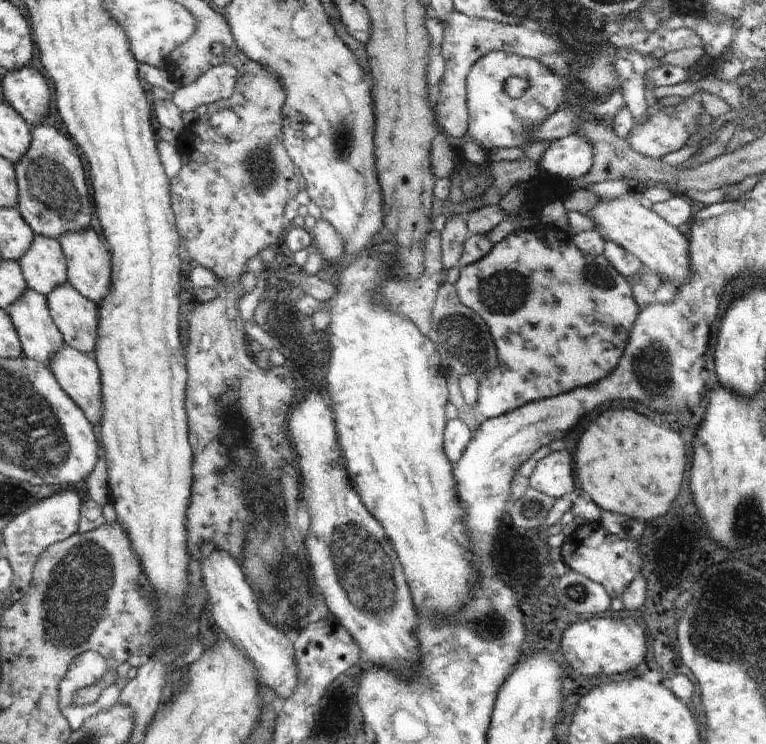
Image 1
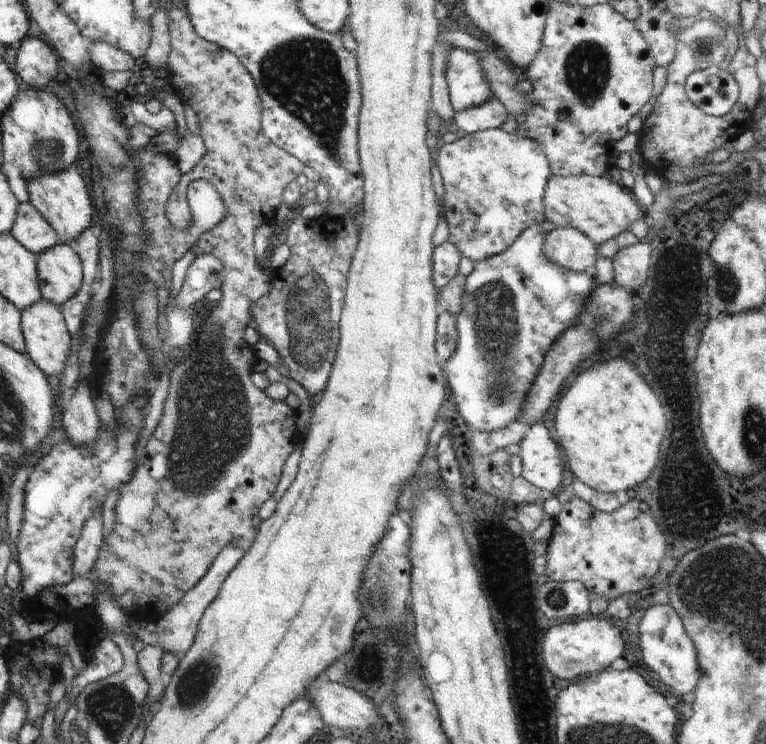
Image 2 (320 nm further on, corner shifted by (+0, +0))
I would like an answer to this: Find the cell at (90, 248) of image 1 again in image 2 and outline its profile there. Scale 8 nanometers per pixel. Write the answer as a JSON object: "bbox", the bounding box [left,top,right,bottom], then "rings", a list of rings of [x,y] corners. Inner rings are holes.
{"bbox":[26,165,96,245],"rings":[[[76,165],[55,173],[42,173],[42,176],[37,179],[30,179],[26,182],[29,203],[38,209],[38,212],[58,233],[61,238],[60,242],[73,245],[76,237],[94,223],[92,218],[96,217],[95,206],[86,191],[88,188]]]}

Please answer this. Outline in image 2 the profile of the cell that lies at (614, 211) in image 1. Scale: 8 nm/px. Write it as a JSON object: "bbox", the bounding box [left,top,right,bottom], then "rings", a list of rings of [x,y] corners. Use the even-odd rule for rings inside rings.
{"bbox":[543,175,647,244],"rings":[[[550,175],[543,196],[543,215],[556,228],[572,227],[585,234],[594,244],[602,244],[629,229],[634,220],[647,218],[631,191],[615,184],[607,175]]]}

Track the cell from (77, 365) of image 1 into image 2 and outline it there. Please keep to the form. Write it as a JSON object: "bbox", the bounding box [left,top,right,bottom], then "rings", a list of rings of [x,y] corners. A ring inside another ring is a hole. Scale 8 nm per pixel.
{"bbox":[21,298,71,376],"rings":[[[44,298],[21,310],[21,331],[25,338],[28,356],[44,374],[61,376],[68,358],[71,336],[61,307]]]}

